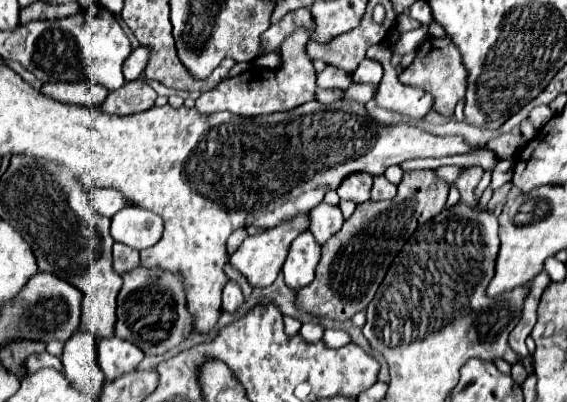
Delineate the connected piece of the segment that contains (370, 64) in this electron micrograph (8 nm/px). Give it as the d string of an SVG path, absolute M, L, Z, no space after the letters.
M363 59L357 67L357 71L353 73L353 81L355 83L373 83L373 85L377 85L381 81L381 75L383 75L383 67L377 61Z

